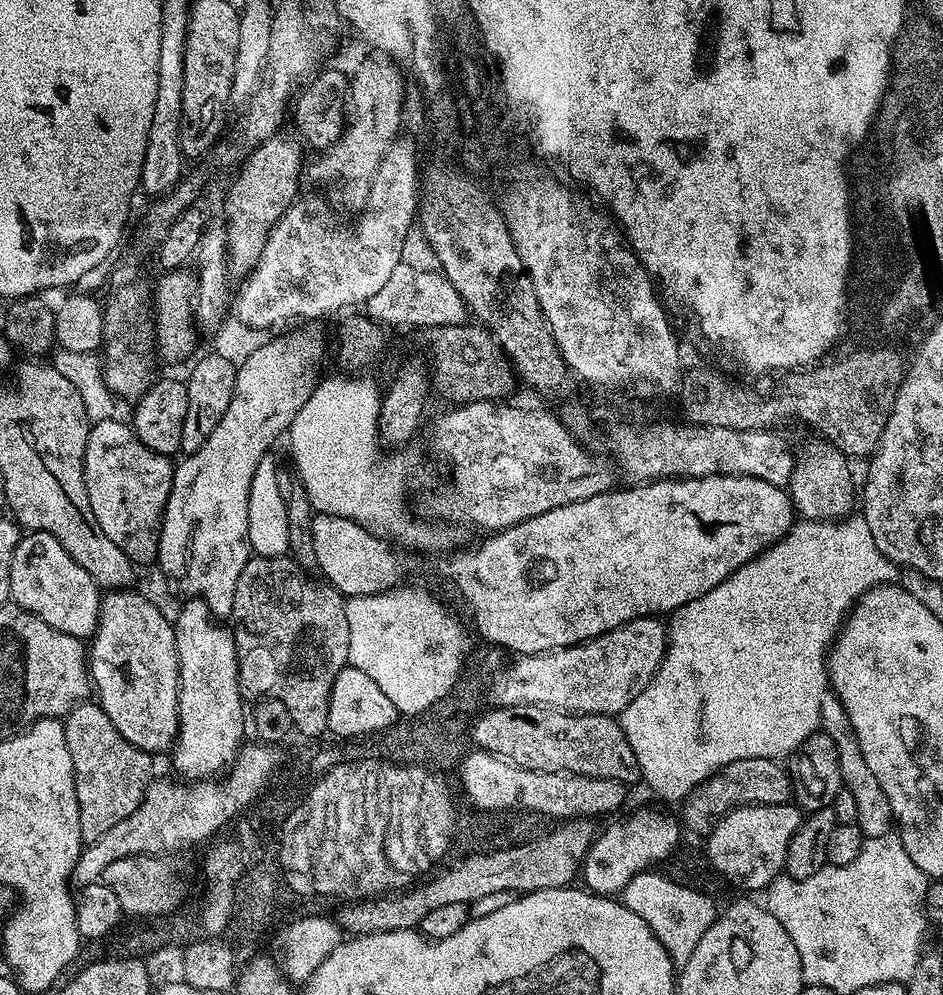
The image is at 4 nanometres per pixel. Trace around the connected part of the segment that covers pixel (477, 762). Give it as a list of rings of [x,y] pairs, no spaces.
[[[479,750],[469,751],[465,755],[459,765],[458,775],[463,778],[467,792],[470,793],[468,804],[471,807],[484,804],[484,808],[512,810],[520,805],[525,813],[536,813],[545,818],[557,816],[560,822],[608,816],[623,806],[629,790],[623,783],[610,778],[526,770]]]

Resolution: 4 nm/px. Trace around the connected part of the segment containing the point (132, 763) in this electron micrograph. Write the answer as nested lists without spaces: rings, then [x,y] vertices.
[[[81,702],[63,717],[64,733],[66,734],[66,750],[70,750],[70,762],[74,770],[74,786],[78,798],[78,810],[80,811],[80,833],[85,842],[91,842],[102,838],[110,826],[118,826],[122,818],[130,818],[134,810],[142,802],[148,785],[154,779],[152,773],[153,757],[144,752],[138,746],[126,742],[118,730],[114,730],[114,722],[106,718],[106,714],[96,702]]]

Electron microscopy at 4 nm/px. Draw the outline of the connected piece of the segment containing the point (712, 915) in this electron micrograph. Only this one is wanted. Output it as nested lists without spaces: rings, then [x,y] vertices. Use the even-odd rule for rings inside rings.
[[[654,870],[635,875],[620,893],[620,900],[650,926],[652,933],[659,938],[671,954],[673,963],[678,966],[689,960],[694,947],[698,946],[698,942],[718,915],[718,907],[716,908],[715,899],[711,895],[675,884]]]

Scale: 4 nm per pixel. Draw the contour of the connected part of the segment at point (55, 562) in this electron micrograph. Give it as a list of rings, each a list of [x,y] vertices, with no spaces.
[[[29,531],[21,535],[10,566],[8,590],[11,603],[82,642],[92,637],[100,625],[101,589],[49,532]]]

